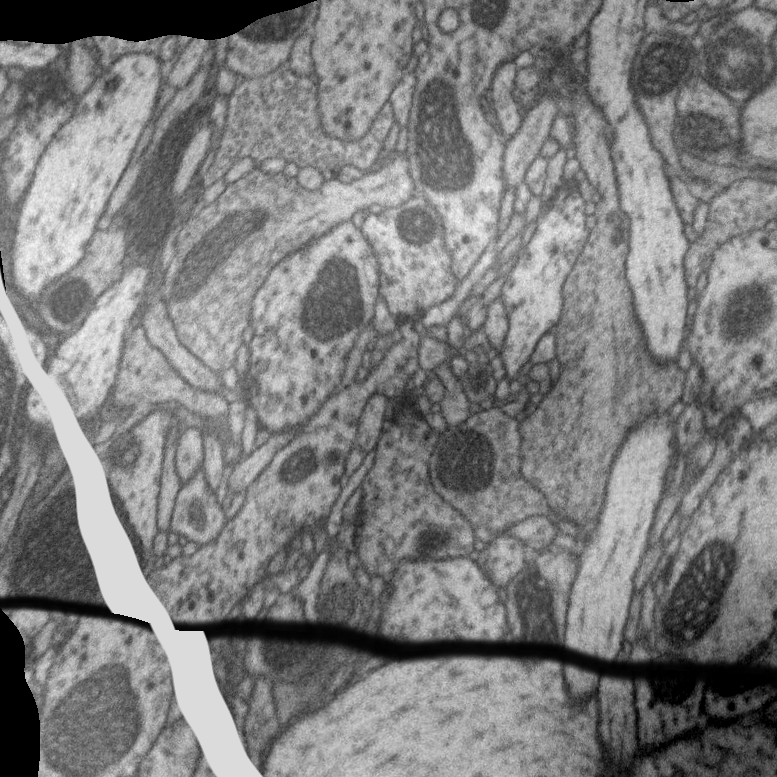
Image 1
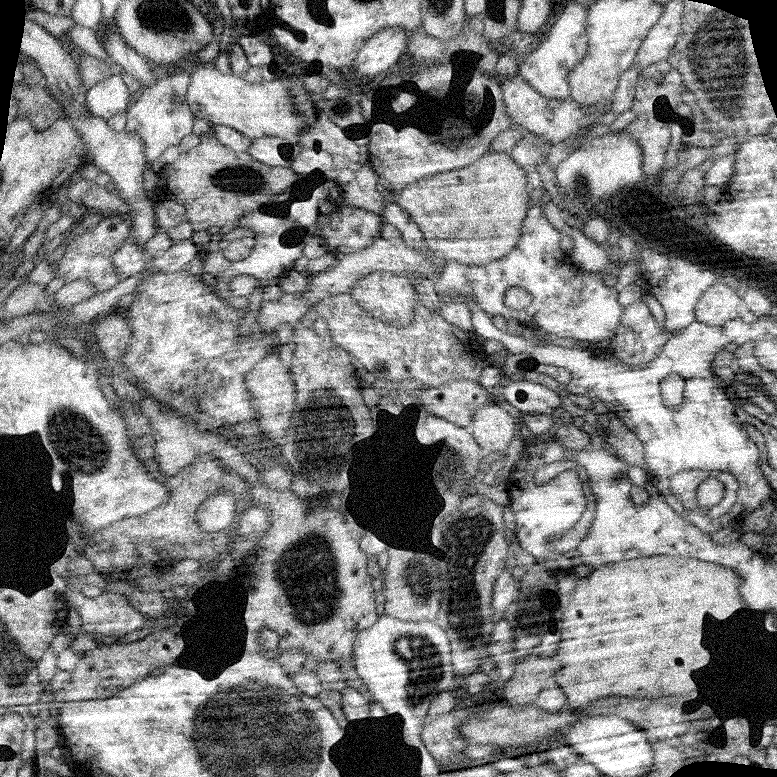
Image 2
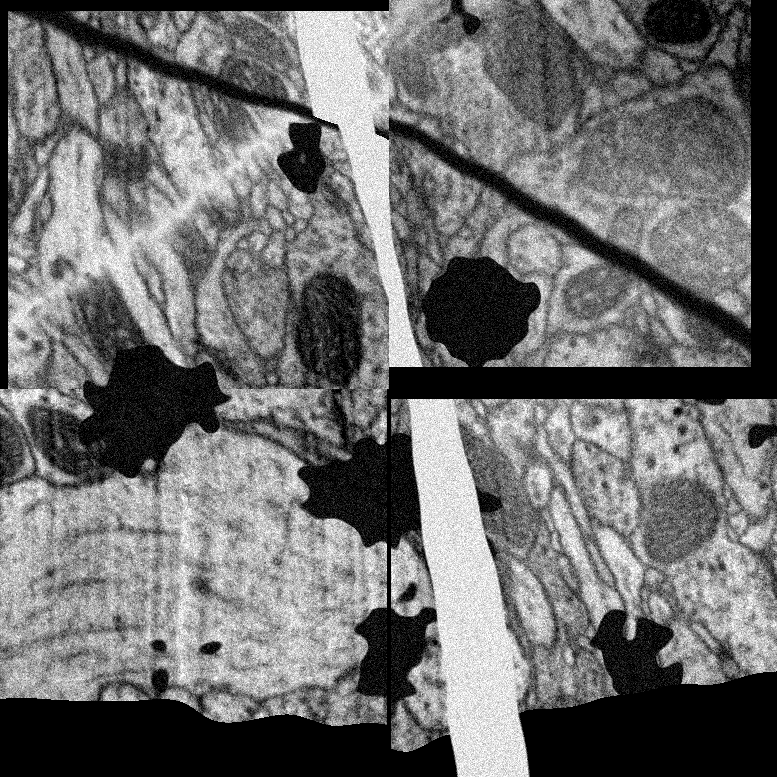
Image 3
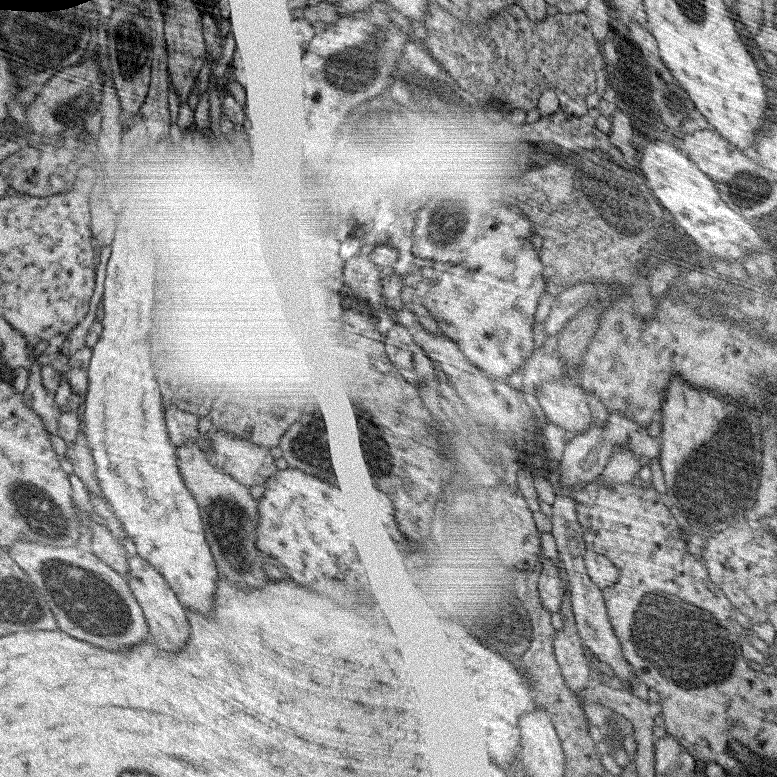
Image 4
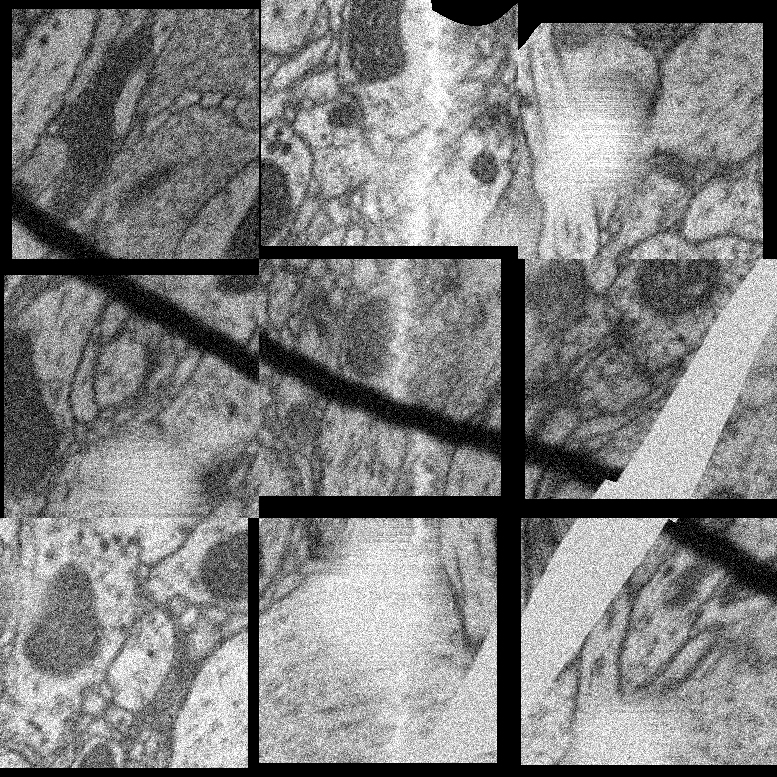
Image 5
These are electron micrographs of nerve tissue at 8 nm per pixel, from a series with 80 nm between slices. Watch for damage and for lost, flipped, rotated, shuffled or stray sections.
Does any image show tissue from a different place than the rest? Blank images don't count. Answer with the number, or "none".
2

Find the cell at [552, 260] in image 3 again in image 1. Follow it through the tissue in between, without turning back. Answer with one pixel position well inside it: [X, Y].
[244, 474]

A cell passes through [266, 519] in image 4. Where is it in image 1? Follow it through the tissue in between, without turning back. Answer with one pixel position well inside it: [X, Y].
[446, 618]

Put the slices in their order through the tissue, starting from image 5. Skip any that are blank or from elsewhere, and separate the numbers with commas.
5, 1, 4, 3

